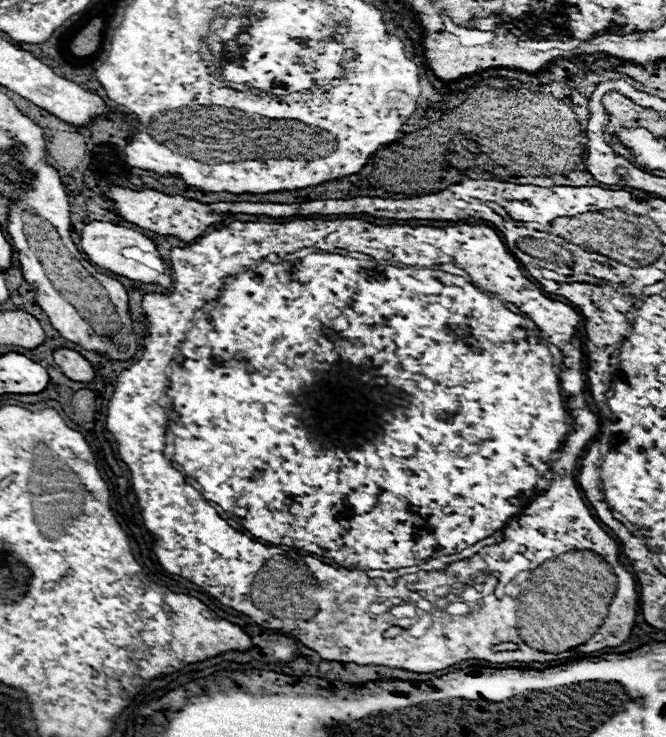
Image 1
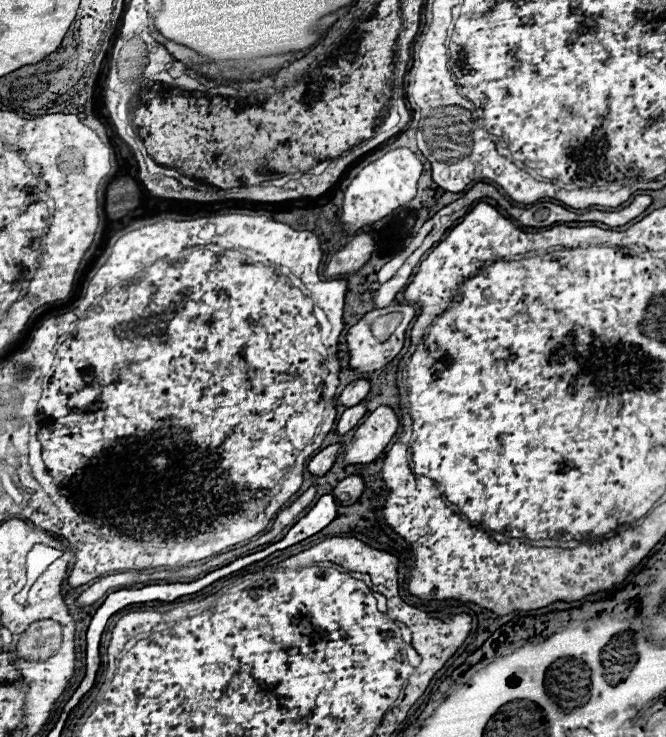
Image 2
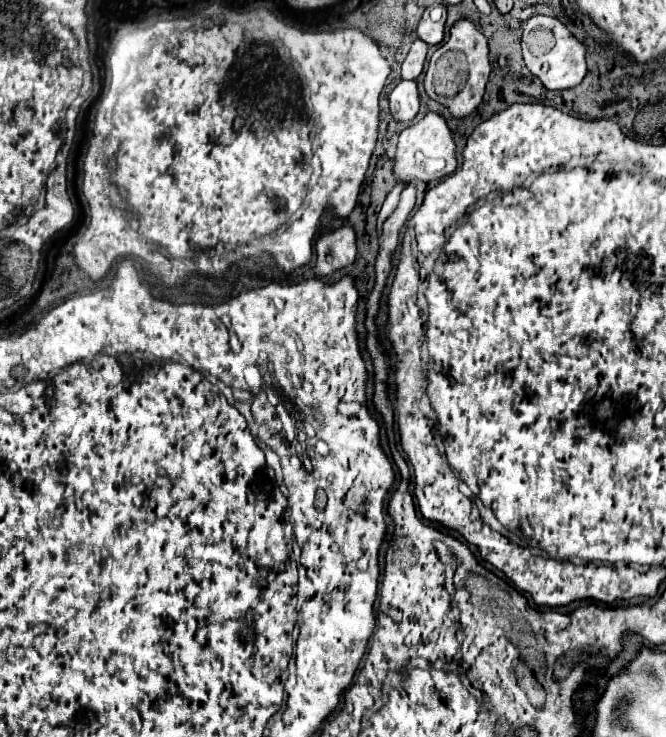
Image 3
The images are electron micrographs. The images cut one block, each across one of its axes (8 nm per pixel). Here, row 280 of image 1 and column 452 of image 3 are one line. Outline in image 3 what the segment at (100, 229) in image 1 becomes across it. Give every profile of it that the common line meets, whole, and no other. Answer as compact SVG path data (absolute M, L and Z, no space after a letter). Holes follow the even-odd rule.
M428 112L414 126L408 126L400 132L394 166L392 166L392 174L394 174L396 182L402 182L404 186L418 184L418 182L428 184L432 180L440 180L440 178L452 174L456 170L456 166L458 166L456 144L454 144L448 124L444 122L444 118L440 114Z

